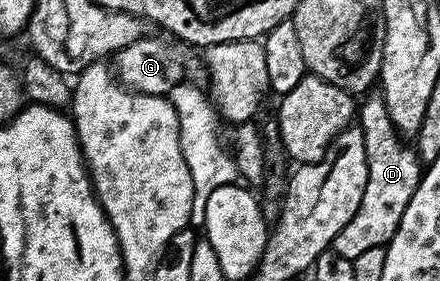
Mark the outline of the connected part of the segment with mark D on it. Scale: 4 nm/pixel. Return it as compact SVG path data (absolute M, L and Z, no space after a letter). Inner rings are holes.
M364 97L357 110L357 125L363 132L367 157L367 179L365 192L361 196L361 208L357 208L353 220L337 232L333 243L333 249L349 259L361 256L361 252L369 248L386 246L390 242L401 224L401 216L405 216L409 200L413 200L413 192L417 192L421 177L419 155L408 143L407 146L403 143L406 141L389 120L382 97L371 97Z

